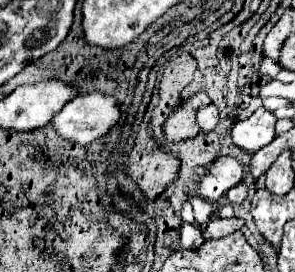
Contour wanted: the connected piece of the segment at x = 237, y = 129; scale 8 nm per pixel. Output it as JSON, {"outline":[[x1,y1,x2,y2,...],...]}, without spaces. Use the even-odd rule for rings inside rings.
{"outline":[[258,107,248,119,234,123,232,133,230,133,232,143,244,151,254,153,260,147,272,143,274,123,276,123,276,117,268,109]]}

